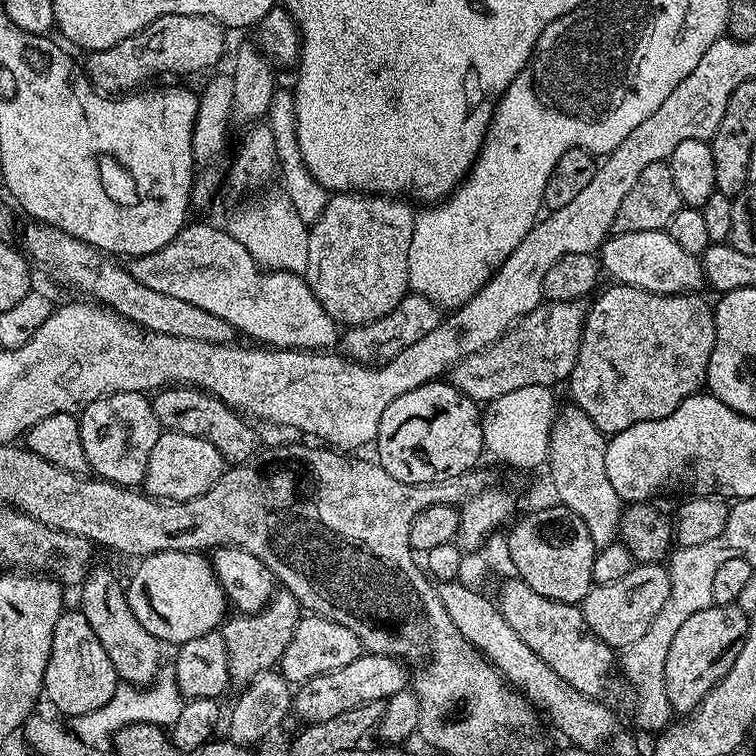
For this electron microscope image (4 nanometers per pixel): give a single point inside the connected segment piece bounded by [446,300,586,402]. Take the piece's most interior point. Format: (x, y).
(541, 348)

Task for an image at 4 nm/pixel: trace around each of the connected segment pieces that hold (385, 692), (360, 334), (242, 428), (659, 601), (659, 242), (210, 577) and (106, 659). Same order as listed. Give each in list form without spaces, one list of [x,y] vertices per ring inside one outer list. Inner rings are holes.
[[[369,652],[361,654],[350,662],[350,666],[342,666],[342,670],[334,670],[330,674],[322,674],[318,678],[310,678],[295,689],[291,711],[301,716],[301,721],[317,724],[326,718],[334,718],[334,714],[342,714],[342,710],[350,710],[354,706],[362,706],[375,700],[389,700],[394,694],[405,691],[410,684],[409,673],[404,673],[401,661],[395,656],[383,656]]]
[[[409,294],[402,298],[388,314],[369,324],[357,324],[343,329],[339,337],[339,347],[349,360],[359,360],[361,364],[375,366],[402,354],[406,346],[414,346],[414,342],[426,338],[430,330],[434,330],[442,319],[441,309],[430,298]]]
[[[191,386],[161,388],[151,397],[151,402],[161,429],[190,434],[210,442],[224,455],[229,465],[247,464],[257,452],[261,451],[262,443],[260,444],[259,438],[256,437],[255,430],[240,417],[243,415],[203,388]]]
[[[637,563],[622,578],[622,582],[606,582],[592,587],[582,602],[582,611],[586,626],[600,639],[614,650],[626,650],[646,630],[650,630],[650,622],[662,610],[666,598],[670,596],[670,578],[668,569],[663,563]]]
[[[642,230],[641,232],[618,232],[609,235],[598,249],[598,264],[613,277],[617,284],[641,288],[663,296],[696,294],[705,287],[703,263],[697,257],[686,254],[666,230]]]
[[[159,552],[153,556],[143,557],[137,564],[140,565],[137,566],[136,573],[132,576],[132,581],[127,581],[126,584],[128,605],[130,606],[130,610],[134,610],[134,618],[138,618],[138,622],[142,622],[142,626],[146,626],[146,630],[150,630],[150,634],[156,640],[163,642],[165,645],[172,644],[171,646],[179,646],[190,642],[194,638],[202,638],[202,634],[210,634],[217,631],[224,624],[226,620],[226,613],[224,614],[224,604],[226,608],[224,588],[220,585],[218,578],[214,574],[211,559],[204,552]]]
[[[75,611],[61,612],[58,626],[54,626],[50,662],[46,662],[44,671],[43,695],[46,700],[48,696],[49,702],[57,708],[55,711],[64,718],[90,714],[106,706],[106,702],[114,698],[114,690],[118,683],[116,671],[110,662],[110,654],[106,654],[102,642],[98,642],[98,634],[90,630],[90,622],[86,622],[83,611]]]

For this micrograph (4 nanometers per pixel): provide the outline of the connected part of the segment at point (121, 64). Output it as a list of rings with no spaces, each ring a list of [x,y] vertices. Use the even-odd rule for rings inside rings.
[[[166,14],[150,26],[138,30],[138,34],[130,34],[130,38],[122,38],[114,46],[101,52],[88,52],[88,61],[82,64],[82,71],[88,78],[88,83],[100,94],[124,94],[134,84],[152,76],[155,72],[204,72],[212,68],[224,56],[226,45],[226,29],[217,20],[205,16],[187,16],[186,14]]]

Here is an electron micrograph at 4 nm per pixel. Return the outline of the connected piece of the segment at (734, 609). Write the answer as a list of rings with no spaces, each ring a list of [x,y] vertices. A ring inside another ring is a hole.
[[[713,604],[711,608],[698,610],[698,614],[690,614],[690,618],[682,622],[678,634],[674,634],[674,642],[670,642],[664,670],[666,698],[673,713],[695,712],[708,691],[727,674],[730,666],[734,666],[747,629],[748,613],[736,604]]]

